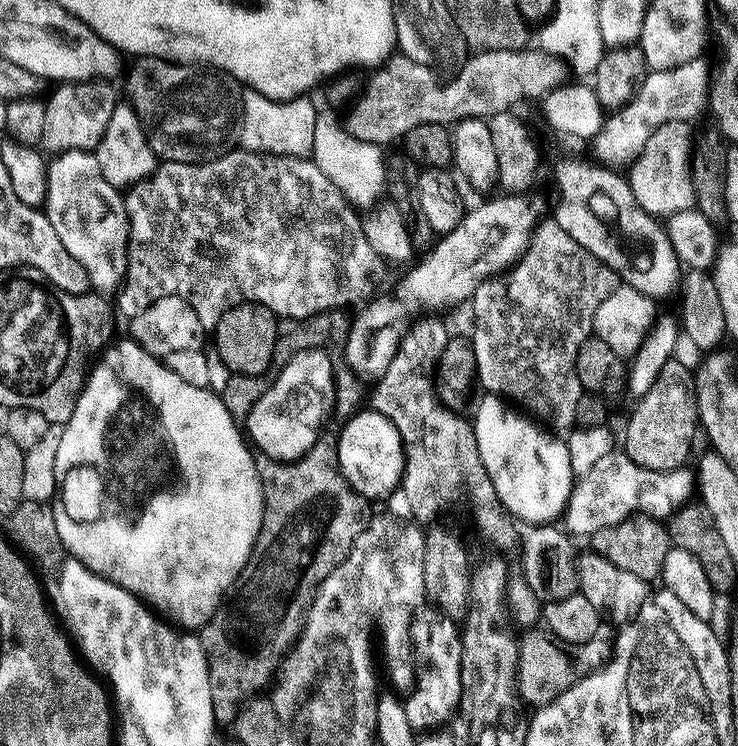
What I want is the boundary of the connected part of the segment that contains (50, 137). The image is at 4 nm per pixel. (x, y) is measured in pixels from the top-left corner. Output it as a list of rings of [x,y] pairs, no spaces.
[[[103,80],[64,82],[53,87],[56,89],[53,90],[52,97],[47,97],[44,106],[46,122],[42,126],[40,139],[43,151],[61,154],[95,150],[102,134],[106,134],[106,126],[110,126],[110,114],[114,114],[118,103],[118,97],[112,87],[111,83]]]

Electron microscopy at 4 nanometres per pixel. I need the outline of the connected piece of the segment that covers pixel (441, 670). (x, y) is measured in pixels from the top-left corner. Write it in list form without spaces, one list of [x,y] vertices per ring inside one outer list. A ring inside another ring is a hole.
[[[435,610],[421,611],[412,623],[412,657],[415,660],[415,687],[403,706],[414,730],[440,730],[455,717],[460,703],[462,646],[457,625]],[[445,723],[445,724],[444,724]]]

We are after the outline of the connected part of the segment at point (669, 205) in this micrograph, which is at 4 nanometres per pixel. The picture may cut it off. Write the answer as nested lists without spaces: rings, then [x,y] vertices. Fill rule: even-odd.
[[[686,120],[666,122],[650,136],[650,142],[646,142],[642,154],[630,165],[627,182],[633,190],[638,206],[652,217],[666,218],[673,212],[696,208],[692,127]]]

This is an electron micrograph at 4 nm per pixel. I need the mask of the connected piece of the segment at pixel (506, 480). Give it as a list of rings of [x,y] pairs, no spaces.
[[[491,394],[481,397],[476,404],[474,419],[478,454],[488,480],[494,482],[501,505],[517,521],[525,520],[525,525],[551,525],[551,516],[559,517],[565,511],[574,485],[570,454],[563,443],[556,444],[555,435],[549,434],[543,427],[532,428],[531,419],[516,420],[501,397]]]

